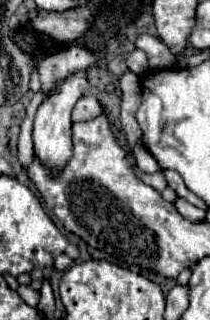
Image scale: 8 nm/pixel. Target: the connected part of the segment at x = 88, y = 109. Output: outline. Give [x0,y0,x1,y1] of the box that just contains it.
[73,94,103,120]

